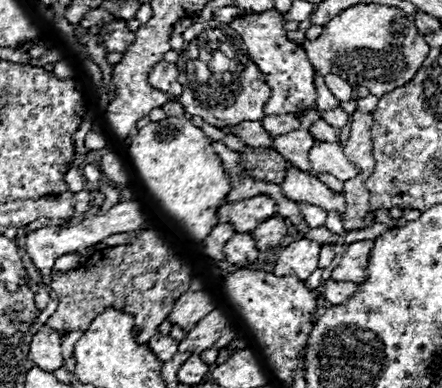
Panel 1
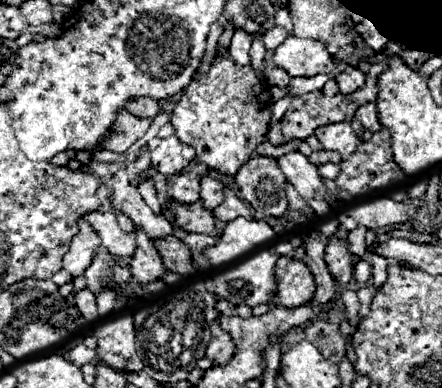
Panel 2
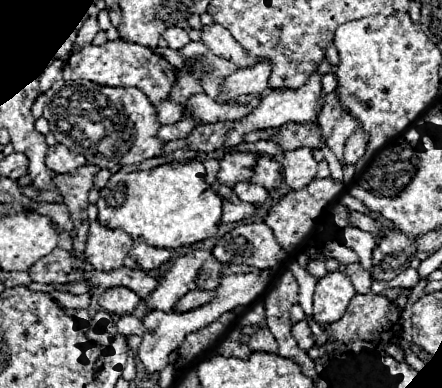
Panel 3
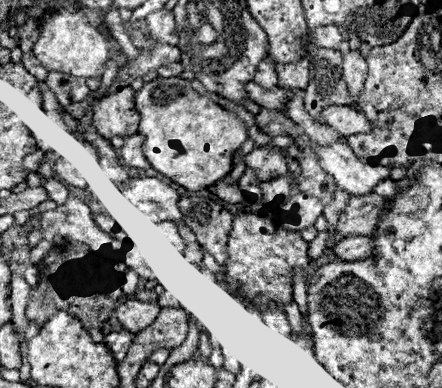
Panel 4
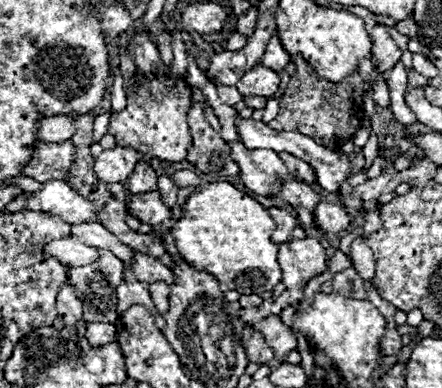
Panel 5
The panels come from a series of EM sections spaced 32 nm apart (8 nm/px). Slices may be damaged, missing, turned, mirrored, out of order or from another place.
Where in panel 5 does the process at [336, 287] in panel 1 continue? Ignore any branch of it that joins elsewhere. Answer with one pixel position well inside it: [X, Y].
[59, 128]

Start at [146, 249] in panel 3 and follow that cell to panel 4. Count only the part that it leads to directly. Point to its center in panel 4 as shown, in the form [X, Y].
[131, 153]

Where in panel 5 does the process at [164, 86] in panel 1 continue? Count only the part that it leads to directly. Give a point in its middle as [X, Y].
[258, 351]

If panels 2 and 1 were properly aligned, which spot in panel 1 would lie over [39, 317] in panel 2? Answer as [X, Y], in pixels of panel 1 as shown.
[379, 54]

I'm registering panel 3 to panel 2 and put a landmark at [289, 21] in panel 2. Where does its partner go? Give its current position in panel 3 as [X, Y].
[369, 293]

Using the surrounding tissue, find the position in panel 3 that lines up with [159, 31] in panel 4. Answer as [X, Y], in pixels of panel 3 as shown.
[64, 163]

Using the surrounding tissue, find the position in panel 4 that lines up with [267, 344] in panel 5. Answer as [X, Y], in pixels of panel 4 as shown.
[154, 27]

